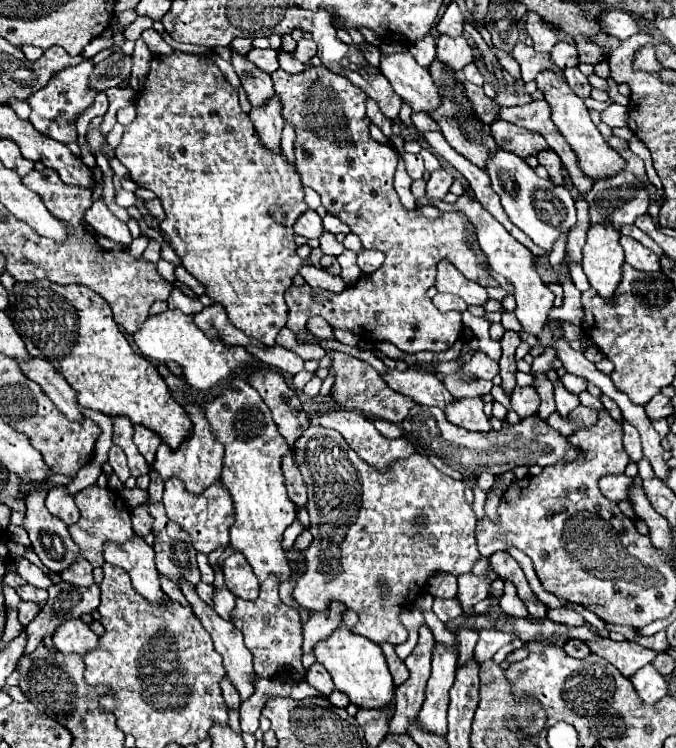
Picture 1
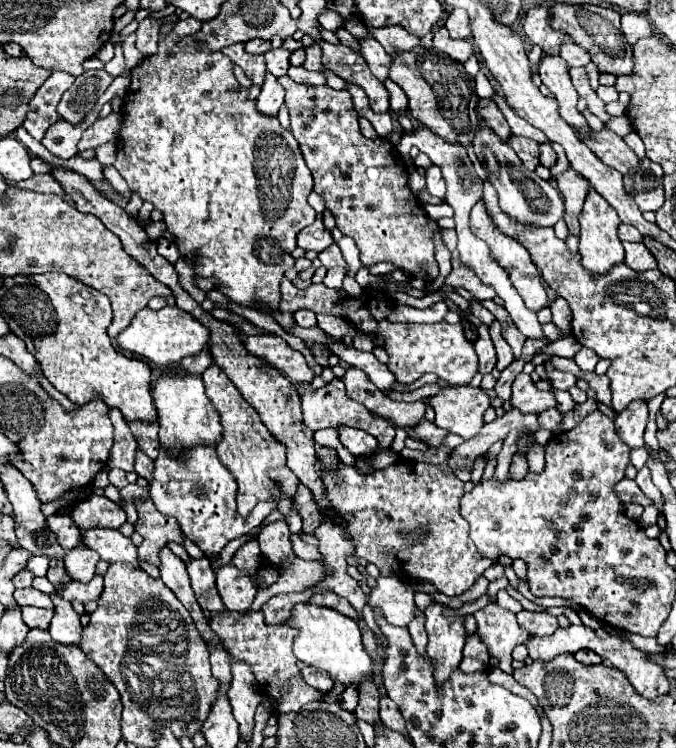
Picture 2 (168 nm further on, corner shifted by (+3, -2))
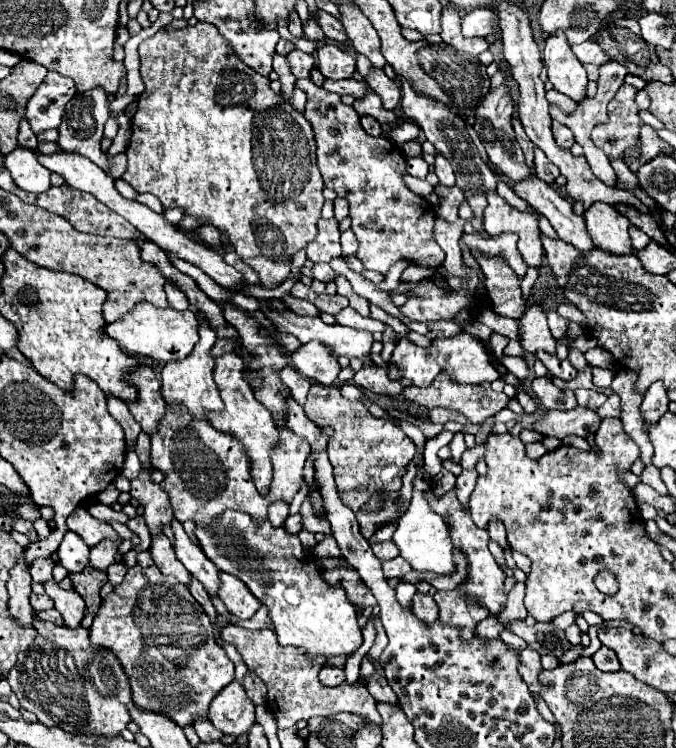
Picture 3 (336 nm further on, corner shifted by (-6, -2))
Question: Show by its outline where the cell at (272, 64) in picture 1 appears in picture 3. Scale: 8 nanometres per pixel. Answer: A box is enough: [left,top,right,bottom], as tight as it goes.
[286,50,314,78]

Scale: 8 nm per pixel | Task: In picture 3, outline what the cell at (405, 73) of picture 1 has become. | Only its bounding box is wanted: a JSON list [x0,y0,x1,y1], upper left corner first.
[340,2,386,68]

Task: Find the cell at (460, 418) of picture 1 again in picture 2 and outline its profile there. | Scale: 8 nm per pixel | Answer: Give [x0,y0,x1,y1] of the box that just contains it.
[427,386,491,438]

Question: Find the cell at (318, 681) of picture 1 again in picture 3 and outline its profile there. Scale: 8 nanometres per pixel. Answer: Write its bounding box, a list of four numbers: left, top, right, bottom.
[320,666,344,686]

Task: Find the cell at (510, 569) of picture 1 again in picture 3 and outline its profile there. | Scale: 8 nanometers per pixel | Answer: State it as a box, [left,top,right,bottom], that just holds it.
[488,520,508,550]

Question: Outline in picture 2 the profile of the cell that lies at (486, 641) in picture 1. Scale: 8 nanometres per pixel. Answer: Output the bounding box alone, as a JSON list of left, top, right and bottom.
[475,604,529,674]

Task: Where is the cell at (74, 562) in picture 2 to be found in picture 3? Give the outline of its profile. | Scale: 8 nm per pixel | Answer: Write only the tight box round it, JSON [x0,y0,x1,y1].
[88,540,118,570]

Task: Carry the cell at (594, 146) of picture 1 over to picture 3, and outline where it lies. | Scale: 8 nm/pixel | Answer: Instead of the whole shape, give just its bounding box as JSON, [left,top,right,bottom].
[542,32,588,104]

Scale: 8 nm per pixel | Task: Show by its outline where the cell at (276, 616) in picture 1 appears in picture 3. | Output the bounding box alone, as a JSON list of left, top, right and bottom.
[222,624,380,728]

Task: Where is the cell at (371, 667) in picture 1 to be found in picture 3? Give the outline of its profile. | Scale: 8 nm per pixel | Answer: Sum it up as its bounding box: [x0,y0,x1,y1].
[194,510,362,658]

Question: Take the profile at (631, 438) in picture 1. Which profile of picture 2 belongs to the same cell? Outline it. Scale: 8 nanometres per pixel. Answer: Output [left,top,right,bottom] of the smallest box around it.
[615,400,649,448]

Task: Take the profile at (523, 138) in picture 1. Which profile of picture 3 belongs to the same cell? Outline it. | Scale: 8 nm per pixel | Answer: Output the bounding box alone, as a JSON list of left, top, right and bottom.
[534,152,560,184]

